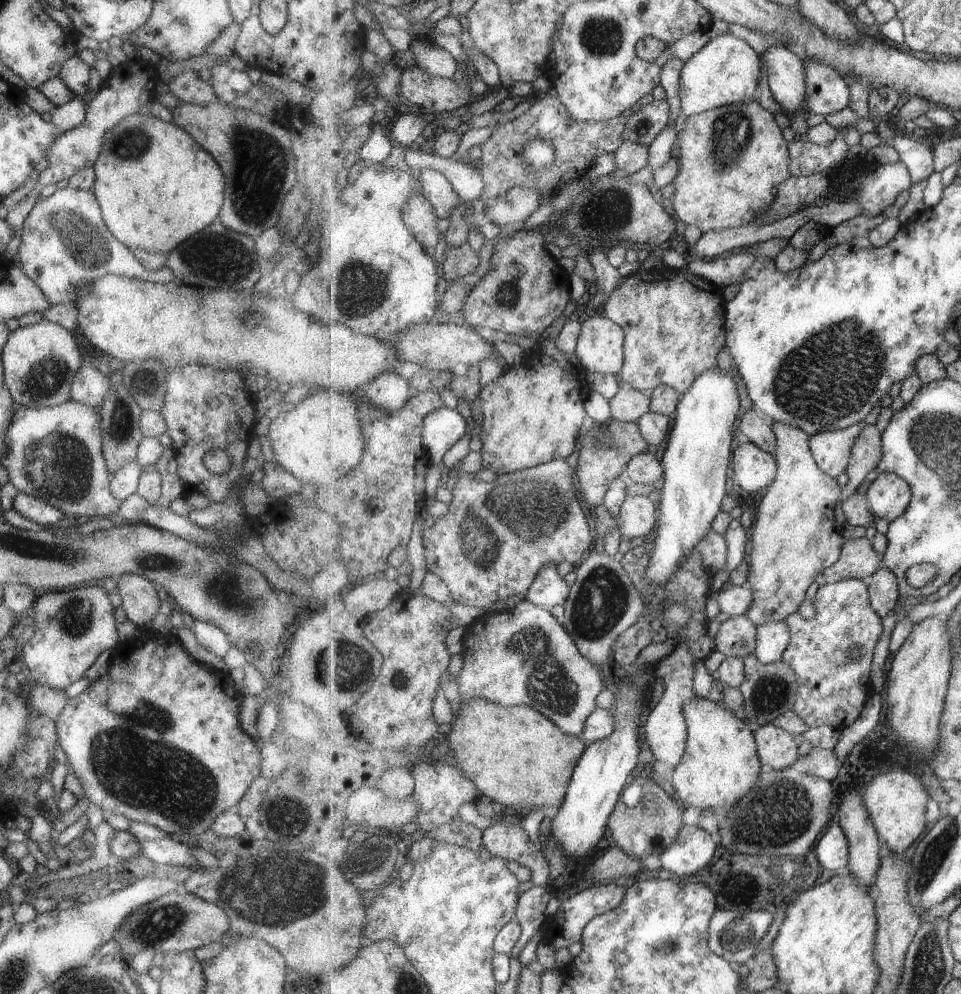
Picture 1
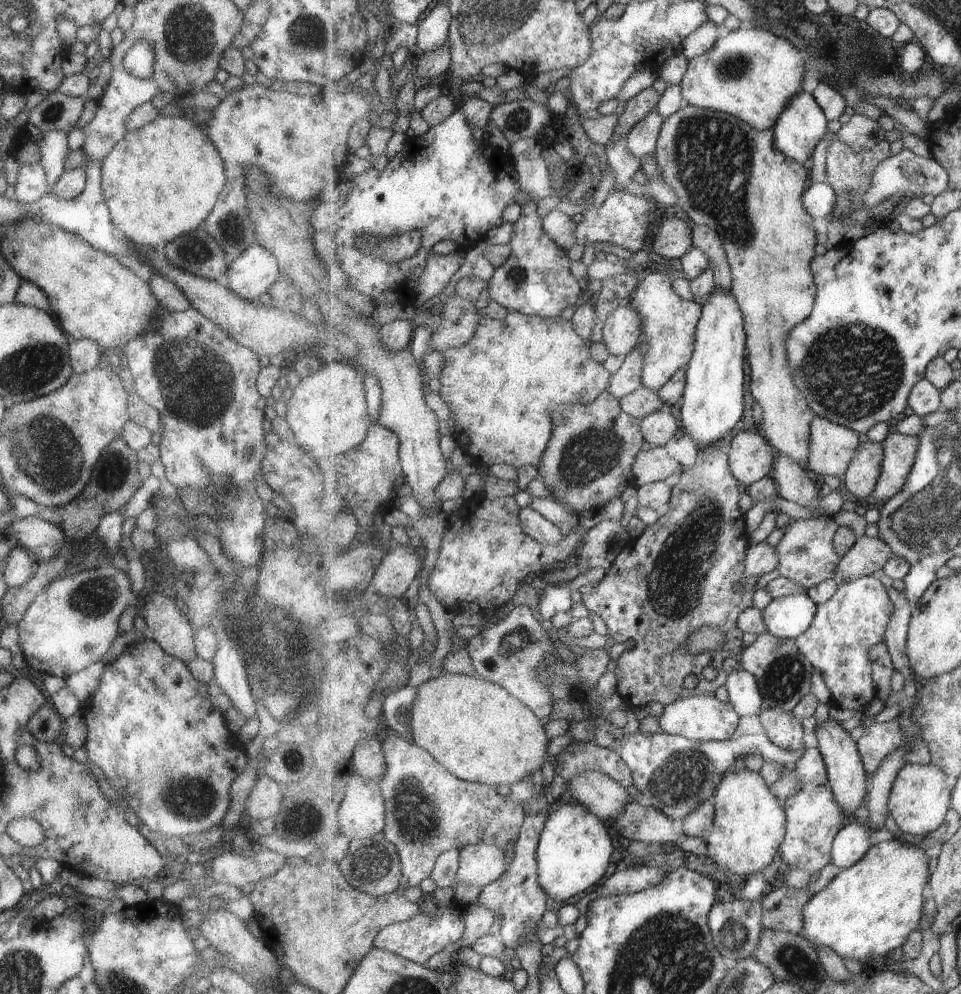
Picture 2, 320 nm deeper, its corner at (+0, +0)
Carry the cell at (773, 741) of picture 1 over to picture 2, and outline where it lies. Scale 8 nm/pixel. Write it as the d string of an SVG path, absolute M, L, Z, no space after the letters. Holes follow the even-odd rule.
M765 707L760 714L760 723L775 746L789 752L805 748L805 728L792 712L779 712L775 708Z

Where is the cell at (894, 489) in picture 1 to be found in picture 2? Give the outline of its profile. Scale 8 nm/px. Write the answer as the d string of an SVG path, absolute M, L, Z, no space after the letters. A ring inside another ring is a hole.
M890 429L882 443L884 446L882 475L872 496L887 502L906 486L917 460L920 438L918 435L903 434Z

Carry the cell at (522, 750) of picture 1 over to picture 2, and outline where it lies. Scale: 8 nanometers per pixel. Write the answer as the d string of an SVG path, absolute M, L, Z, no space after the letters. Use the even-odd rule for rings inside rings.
M445 671L441 676L437 676L435 680L429 680L429 682L425 682L423 686L419 686L418 688L419 698L417 699L417 702L415 702L415 706L413 706L413 722L411 722L411 724L413 724L413 734L411 740L418 746L425 748L427 752L439 762L439 764L443 764L449 772L453 773L454 776L461 778L461 780L489 784L491 786L501 785L511 787L513 783L519 781L531 781L532 774L535 774L537 771L540 771L541 773L541 768L543 768L545 760L552 760L547 756L547 752L549 752L547 751L547 746L551 741L551 738L549 738L549 734L545 732L544 722L535 715L535 712L533 712L531 708L527 708L523 702L518 701L517 698L511 696L503 686L483 680L481 677L466 676L465 674L449 674L449 672Z

